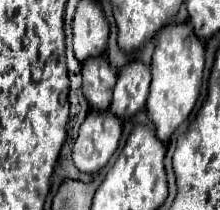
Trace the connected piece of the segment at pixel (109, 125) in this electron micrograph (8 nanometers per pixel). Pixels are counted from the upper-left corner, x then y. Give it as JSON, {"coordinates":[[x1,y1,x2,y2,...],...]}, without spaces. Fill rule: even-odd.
{"coordinates":[[91,110,73,144,73,162,81,172,99,172,115,154,121,138,121,120,109,110]]}

